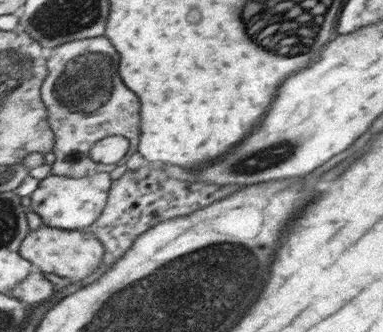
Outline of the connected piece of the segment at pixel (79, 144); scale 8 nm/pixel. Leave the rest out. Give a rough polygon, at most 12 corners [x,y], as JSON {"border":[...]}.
{"border":[[102,36],[54,47],[42,86],[52,174],[102,170],[92,148],[138,152],[140,100]]}

